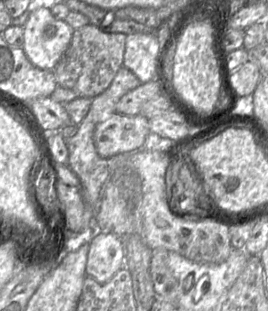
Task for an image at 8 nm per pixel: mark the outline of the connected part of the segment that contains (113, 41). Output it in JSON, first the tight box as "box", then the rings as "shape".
{"box":[53,24,125,99],"shape":[[[90,24],[74,30],[67,50],[53,70],[57,84],[81,97],[93,99],[100,95],[123,65],[125,40],[124,34],[109,33]]]}

